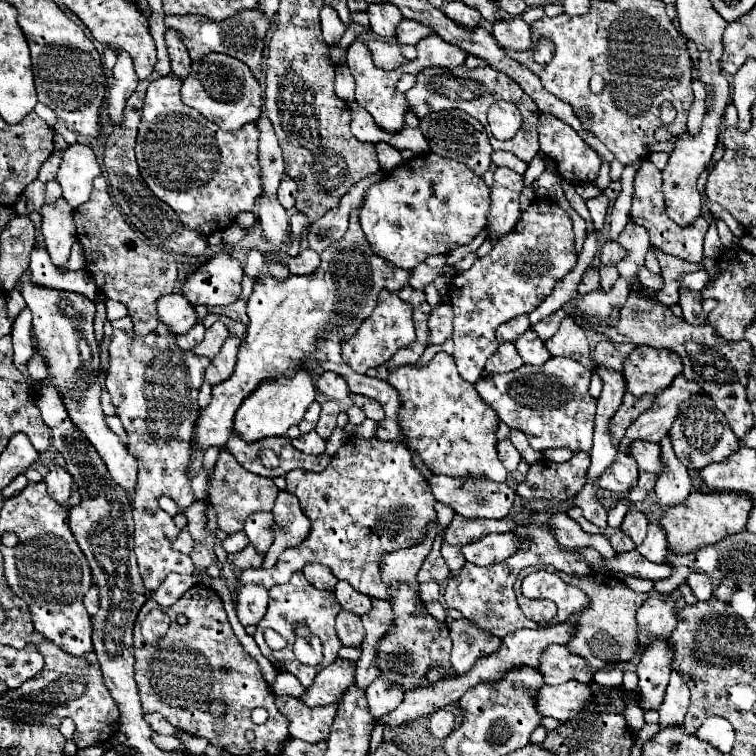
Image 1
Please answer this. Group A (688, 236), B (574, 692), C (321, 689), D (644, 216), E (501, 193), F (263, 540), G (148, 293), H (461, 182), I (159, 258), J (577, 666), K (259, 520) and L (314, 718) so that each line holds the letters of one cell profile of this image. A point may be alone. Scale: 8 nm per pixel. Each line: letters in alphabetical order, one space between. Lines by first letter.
A D
B
C
E
F K
G I
H
J
L

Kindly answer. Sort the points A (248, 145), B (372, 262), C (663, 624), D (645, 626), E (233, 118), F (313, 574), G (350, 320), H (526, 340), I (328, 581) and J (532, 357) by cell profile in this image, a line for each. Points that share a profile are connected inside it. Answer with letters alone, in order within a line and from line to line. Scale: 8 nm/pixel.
A
B G
C D
E
F I
H J

